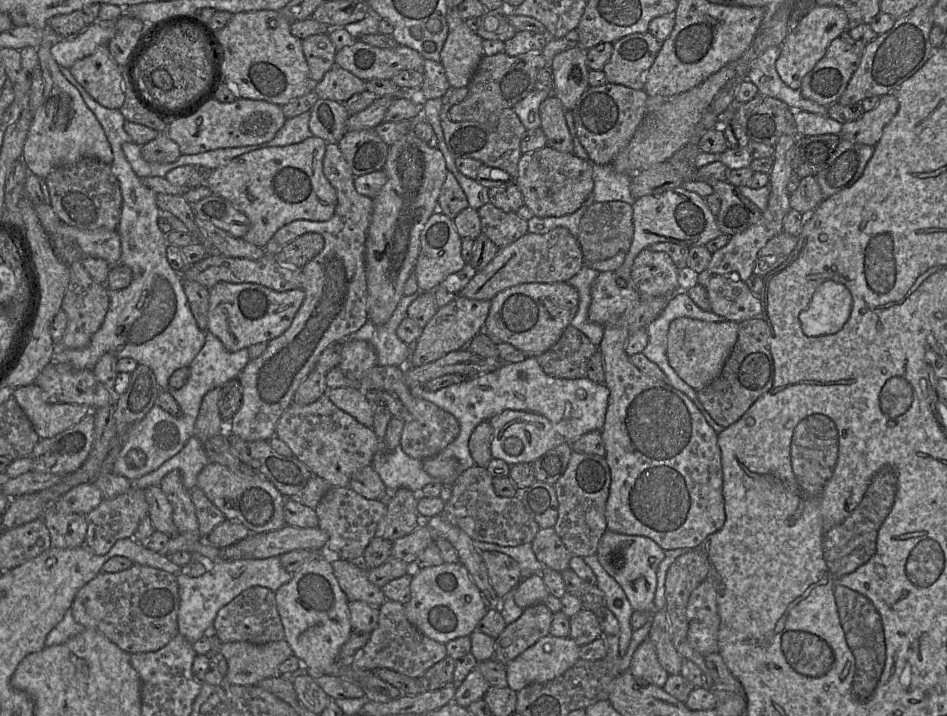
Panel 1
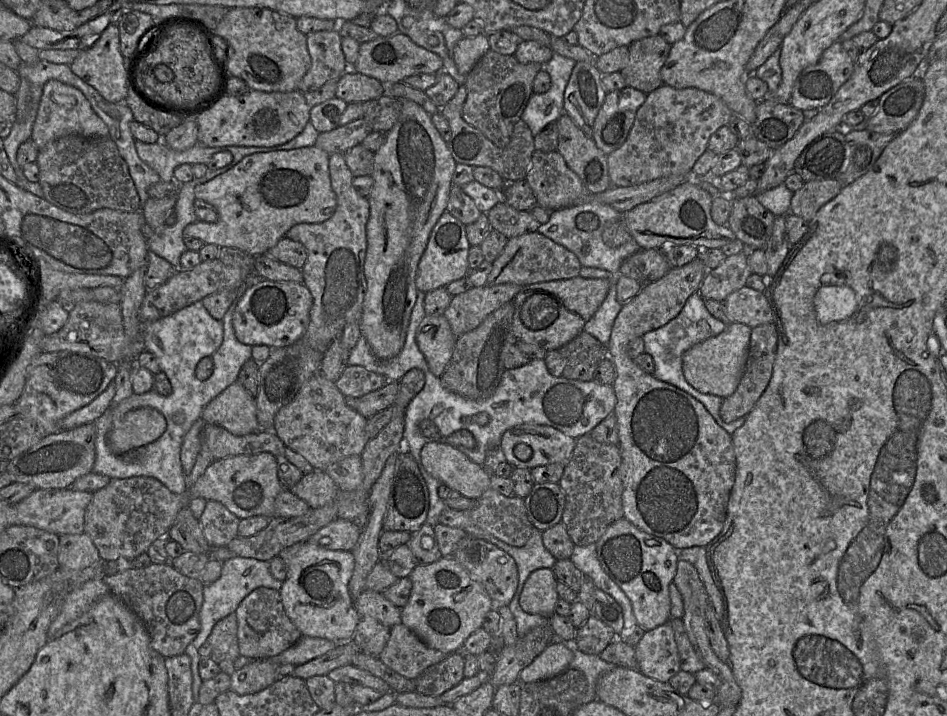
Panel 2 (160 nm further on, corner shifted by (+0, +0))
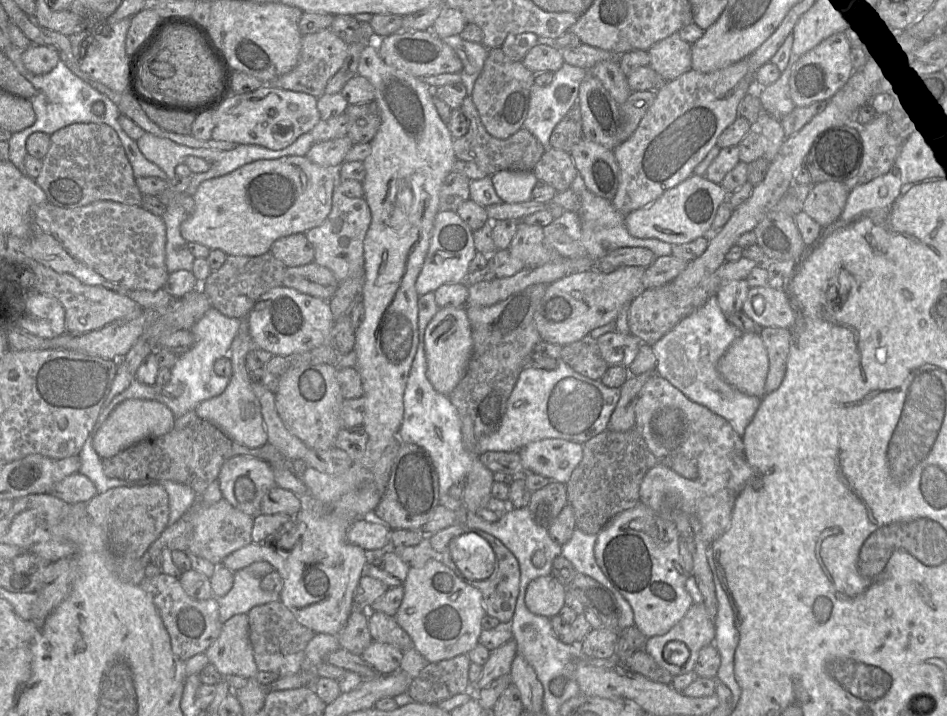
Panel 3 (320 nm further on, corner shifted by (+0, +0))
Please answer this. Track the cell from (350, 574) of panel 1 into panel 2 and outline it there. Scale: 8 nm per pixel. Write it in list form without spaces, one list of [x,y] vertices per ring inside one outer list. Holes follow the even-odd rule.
[[[364,589],[354,599],[354,606],[360,617],[373,617],[389,628],[402,623],[401,608],[387,600],[382,593]]]

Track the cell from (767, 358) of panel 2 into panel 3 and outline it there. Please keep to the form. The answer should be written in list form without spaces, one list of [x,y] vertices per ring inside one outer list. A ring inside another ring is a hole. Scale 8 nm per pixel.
[[[760,328],[760,335],[768,355],[769,367],[765,394],[775,391],[782,383],[787,366],[791,334],[786,328]]]

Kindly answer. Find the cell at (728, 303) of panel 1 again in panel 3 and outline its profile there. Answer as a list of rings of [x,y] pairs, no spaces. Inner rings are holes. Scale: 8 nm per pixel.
[[[767,285],[750,288],[741,311],[760,328],[789,329],[795,321],[793,309],[783,289]]]

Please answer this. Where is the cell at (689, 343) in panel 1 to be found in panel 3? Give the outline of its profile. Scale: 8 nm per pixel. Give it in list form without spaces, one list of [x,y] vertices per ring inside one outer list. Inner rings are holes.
[[[757,332],[738,334],[717,364],[720,376],[741,392],[763,398],[769,361]]]

